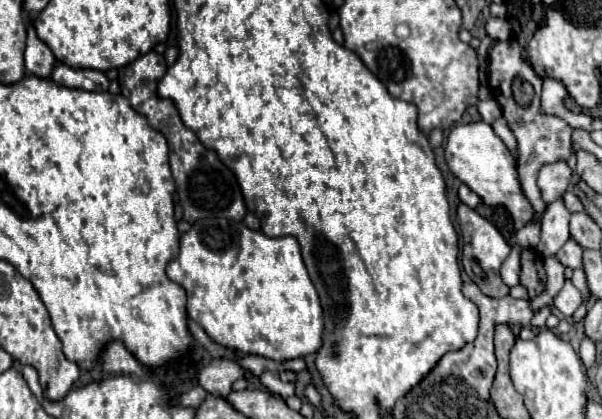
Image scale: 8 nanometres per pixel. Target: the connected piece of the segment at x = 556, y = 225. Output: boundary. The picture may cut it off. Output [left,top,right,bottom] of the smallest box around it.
[537,200,571,256]

